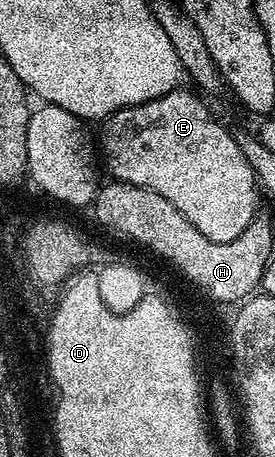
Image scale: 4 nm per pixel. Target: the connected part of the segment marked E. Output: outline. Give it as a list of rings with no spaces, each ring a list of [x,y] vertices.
[[[175,88],[170,94],[107,117],[100,140],[98,136],[102,164],[108,167],[113,181],[133,184],[166,198],[210,242],[234,242],[258,215],[257,176],[238,150],[235,135],[212,117],[195,91],[186,89]]]

